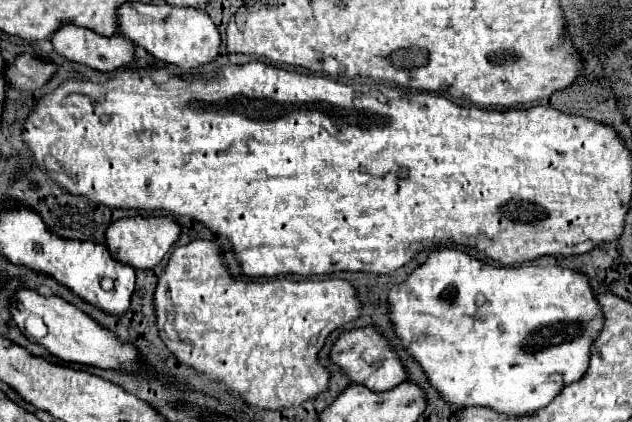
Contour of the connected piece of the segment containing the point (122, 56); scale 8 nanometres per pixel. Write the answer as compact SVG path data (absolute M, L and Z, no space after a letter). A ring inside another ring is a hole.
M61 26L57 32L51 34L51 44L55 52L65 56L67 60L103 72L129 64L135 50L135 44L121 34L109 38L79 26Z

